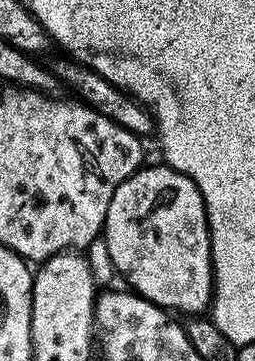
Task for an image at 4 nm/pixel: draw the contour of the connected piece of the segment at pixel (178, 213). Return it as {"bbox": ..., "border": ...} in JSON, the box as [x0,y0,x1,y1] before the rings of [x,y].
{"bbox":[103,165,213,317],"border":[[[168,165],[160,166],[142,166],[141,170],[127,177],[119,189],[115,189],[111,205],[107,205],[103,232],[105,251],[114,269],[130,283],[126,284],[136,294],[170,312],[182,311],[185,317],[200,316],[210,310],[213,301],[213,258],[203,197],[191,177]]]}

